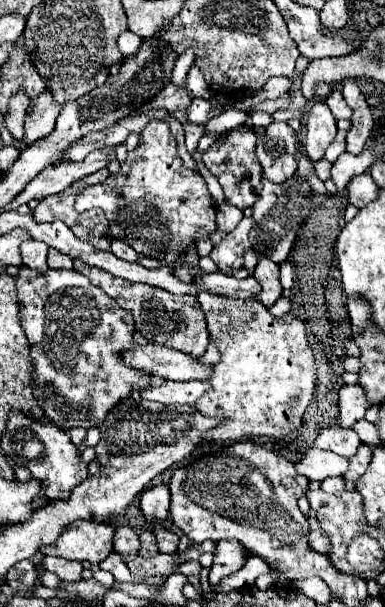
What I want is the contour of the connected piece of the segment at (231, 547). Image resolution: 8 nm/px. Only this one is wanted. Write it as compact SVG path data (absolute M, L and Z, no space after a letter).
M217 542L217 550L213 554L211 566L211 584L217 584L221 578L237 572L243 566L245 550L239 542Z

